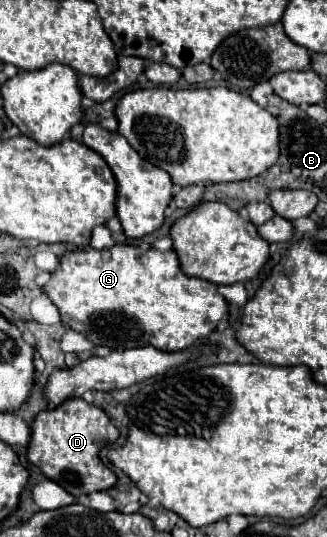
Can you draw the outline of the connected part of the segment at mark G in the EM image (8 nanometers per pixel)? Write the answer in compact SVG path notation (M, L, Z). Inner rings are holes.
M115 244L107 250L81 248L65 252L59 258L59 266L51 272L49 282L43 286L43 292L59 308L65 326L85 334L95 346L107 346L111 350L141 348L143 344L169 352L187 350L215 332L221 318L227 318L227 302L217 292L217 286L201 278L185 276L173 250L159 252L149 248L147 252L141 252L139 246L131 244Z

